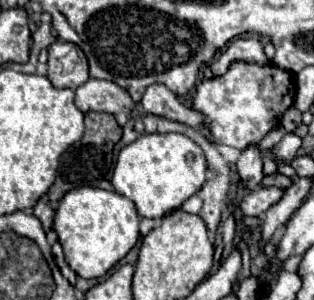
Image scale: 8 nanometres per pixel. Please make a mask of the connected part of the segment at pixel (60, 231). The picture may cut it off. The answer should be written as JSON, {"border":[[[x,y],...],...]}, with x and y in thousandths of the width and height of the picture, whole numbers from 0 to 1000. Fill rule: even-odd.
{"border":[[[299,620],[210,640],[172,720],[172,767],[217,887],[261,927],[338,920],[439,807],[446,720],[420,667]]]}

